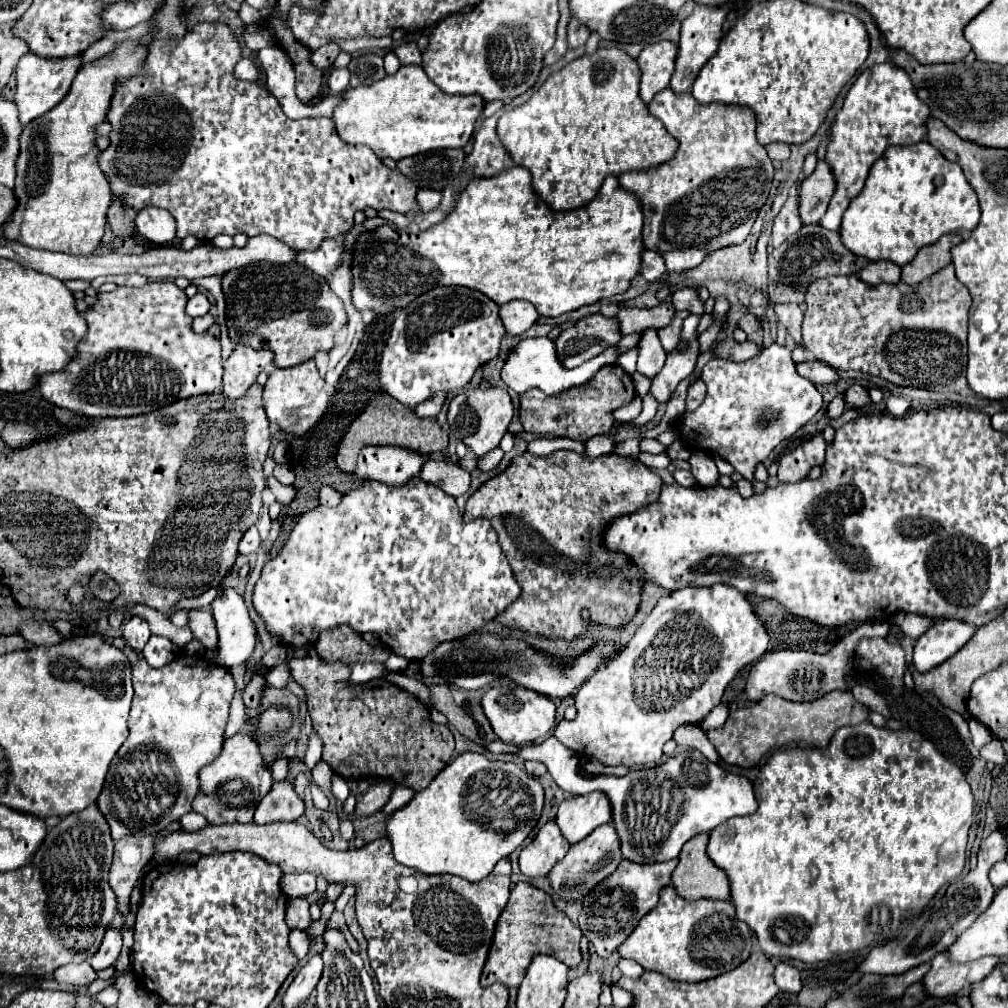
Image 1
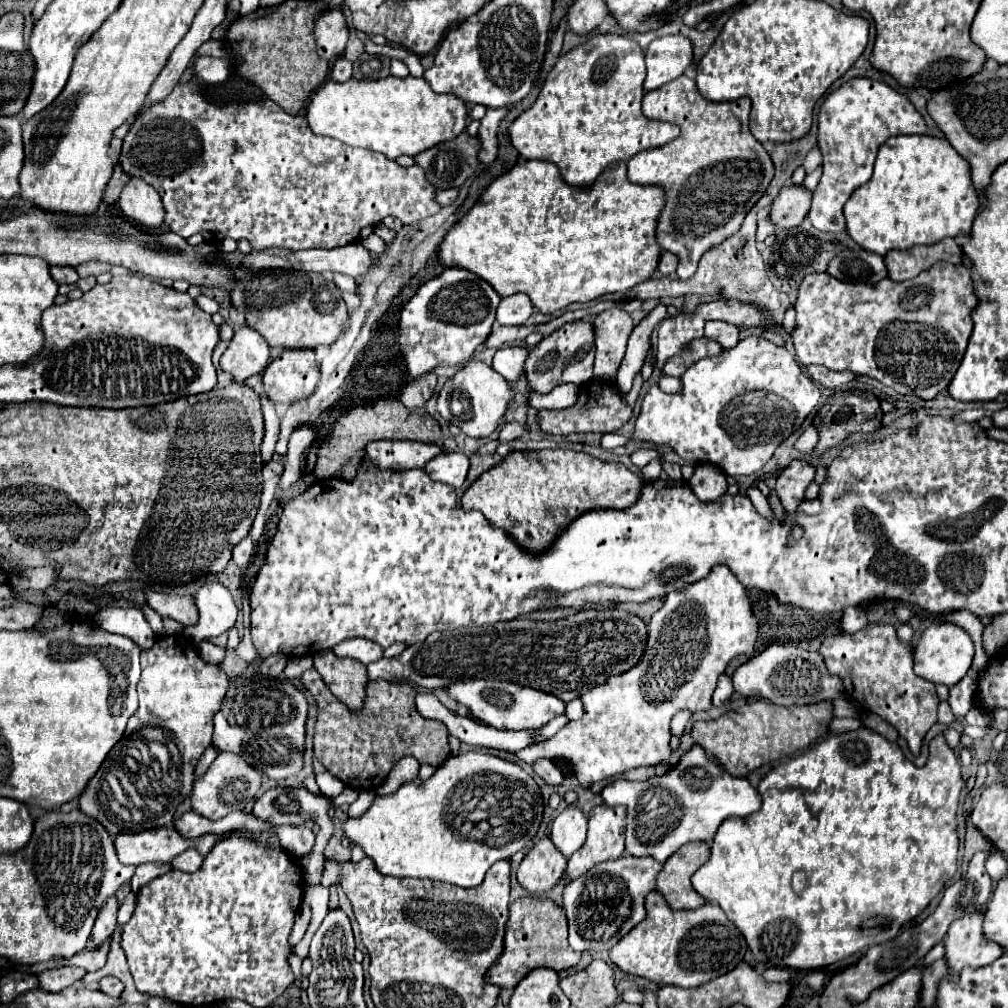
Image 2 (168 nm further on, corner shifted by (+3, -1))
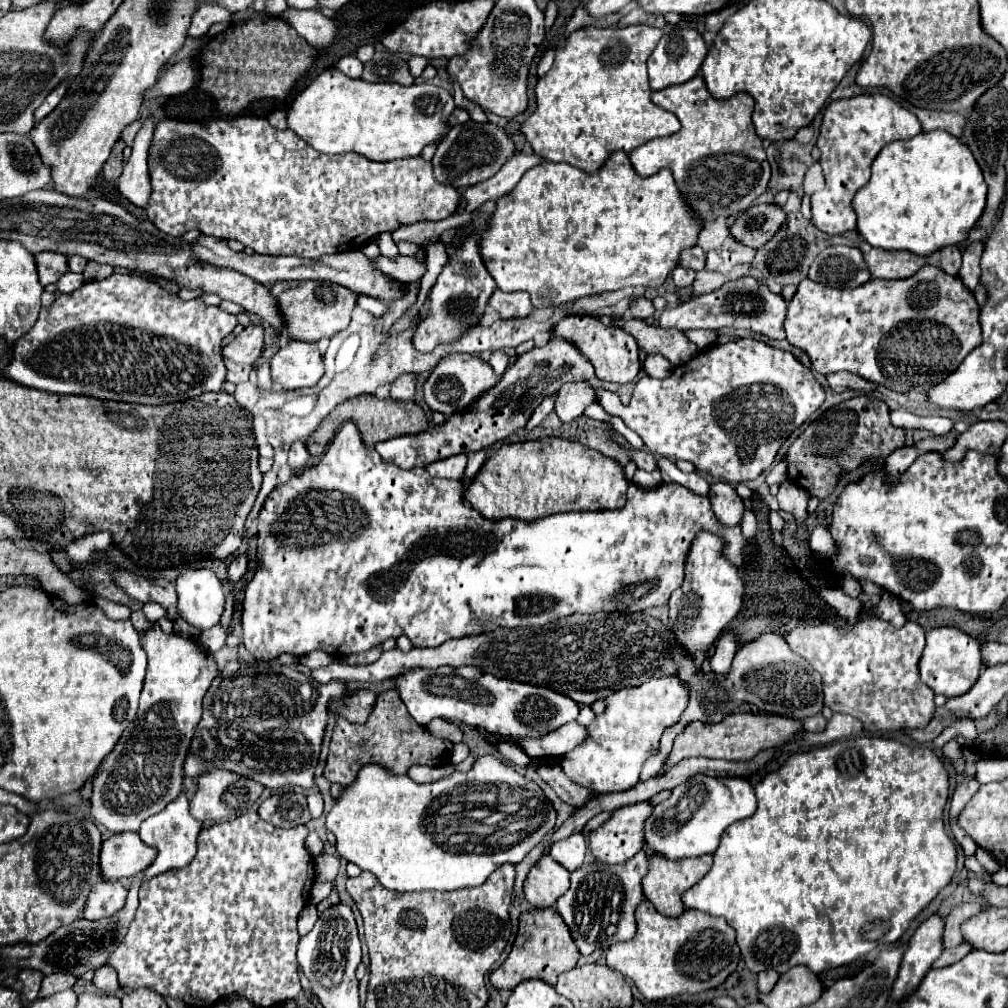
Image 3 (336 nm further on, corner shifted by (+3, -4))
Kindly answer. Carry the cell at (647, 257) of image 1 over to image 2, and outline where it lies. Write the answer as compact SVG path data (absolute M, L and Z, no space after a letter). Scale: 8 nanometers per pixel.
M663 251L661 257L659 257L659 273L663 275L673 275L675 273L675 267L677 267L677 257L673 257L671 253Z

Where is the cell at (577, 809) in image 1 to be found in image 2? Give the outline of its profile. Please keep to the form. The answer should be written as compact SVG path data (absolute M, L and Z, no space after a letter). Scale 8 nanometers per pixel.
M565 807L551 825L551 839L557 845L559 851L565 853L565 857L571 857L577 849L583 847L587 837L587 825L589 819L579 807Z

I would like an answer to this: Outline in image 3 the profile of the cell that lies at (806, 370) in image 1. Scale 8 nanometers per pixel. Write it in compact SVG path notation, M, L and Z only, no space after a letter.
M837 372L827 376L829 386L833 388L833 392L845 392L845 390L875 390L877 384L865 380L865 378L857 378L857 374L851 372Z

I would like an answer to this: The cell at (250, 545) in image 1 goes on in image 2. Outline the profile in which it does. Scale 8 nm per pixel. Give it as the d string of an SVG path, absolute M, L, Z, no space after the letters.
M247 535L247 537L243 537L243 539L233 547L233 561L237 563L237 567L245 569L245 567L249 565L249 561L251 561L253 553L255 553L255 545L253 545L251 535Z

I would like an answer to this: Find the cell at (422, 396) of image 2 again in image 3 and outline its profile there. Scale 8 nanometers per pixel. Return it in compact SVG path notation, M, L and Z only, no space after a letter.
M401 374L389 390L393 400L413 400L415 396L415 376L413 374Z

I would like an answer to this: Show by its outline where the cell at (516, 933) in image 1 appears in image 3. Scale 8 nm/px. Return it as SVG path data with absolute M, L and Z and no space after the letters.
M533 908L529 912L523 912L519 918L519 932L513 944L513 950L509 952L507 960L491 972L491 984L497 990L513 990L523 980L543 980L551 986L555 986L557 976L565 970L571 970L579 960L579 950L569 934L569 928L565 926L563 918L553 908Z

